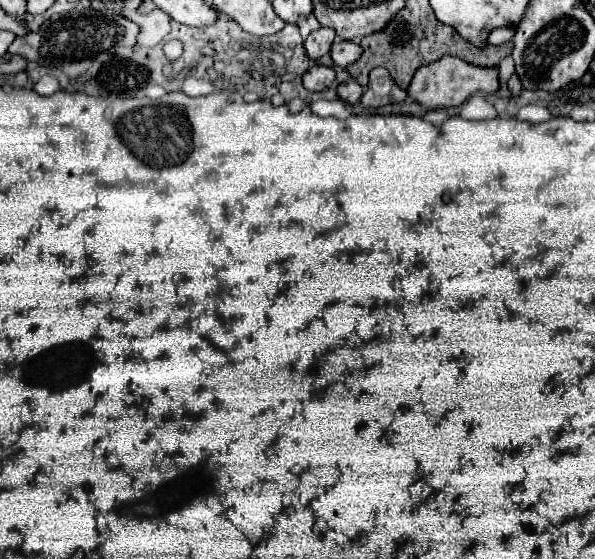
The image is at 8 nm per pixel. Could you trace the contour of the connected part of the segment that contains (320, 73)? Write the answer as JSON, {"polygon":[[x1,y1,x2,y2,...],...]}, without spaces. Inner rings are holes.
{"polygon":[[312,66,304,74,302,80,304,80,306,90,310,90,310,92,322,92,322,90,330,88,330,84,336,80,336,74,328,66]]}

